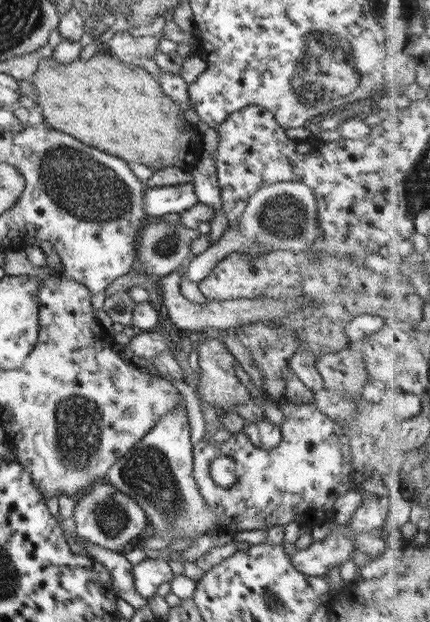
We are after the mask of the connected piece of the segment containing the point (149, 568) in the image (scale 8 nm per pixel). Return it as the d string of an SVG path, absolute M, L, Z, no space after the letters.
M145 558L139 564L132 565L132 575L136 593L147 600L155 594L159 584L172 578L171 569L161 558Z

